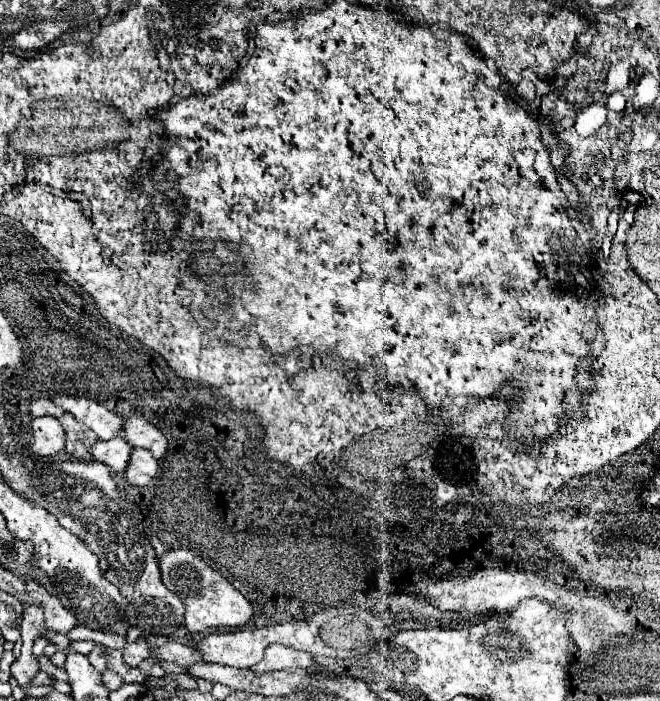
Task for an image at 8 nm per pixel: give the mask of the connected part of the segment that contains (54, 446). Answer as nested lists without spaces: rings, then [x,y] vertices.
[[[43,416],[33,418],[33,452],[37,456],[53,456],[65,448],[65,432],[57,418]]]

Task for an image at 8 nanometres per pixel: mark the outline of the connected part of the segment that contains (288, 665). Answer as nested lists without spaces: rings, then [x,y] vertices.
[[[271,646],[265,650],[265,656],[251,670],[255,672],[273,672],[273,670],[307,670],[315,666],[315,658],[305,650],[295,650],[289,646]]]

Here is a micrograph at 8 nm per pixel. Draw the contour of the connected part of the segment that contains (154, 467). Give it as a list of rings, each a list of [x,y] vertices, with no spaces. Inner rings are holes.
[[[135,448],[129,460],[129,468],[125,470],[127,480],[135,486],[146,486],[159,472],[159,460],[153,458],[149,450]]]

